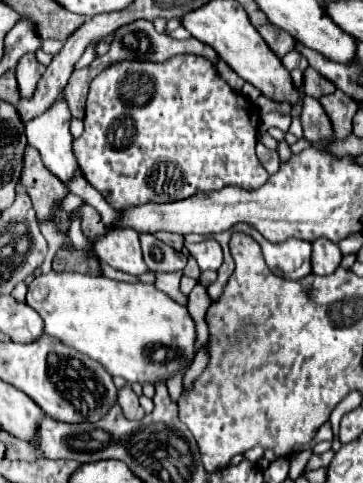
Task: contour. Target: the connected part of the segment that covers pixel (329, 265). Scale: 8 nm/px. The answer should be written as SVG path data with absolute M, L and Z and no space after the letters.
M319 238L317 242L313 242L313 256L311 256L313 274L319 276L333 274L339 268L341 258L343 254L335 242L329 242L327 238Z

